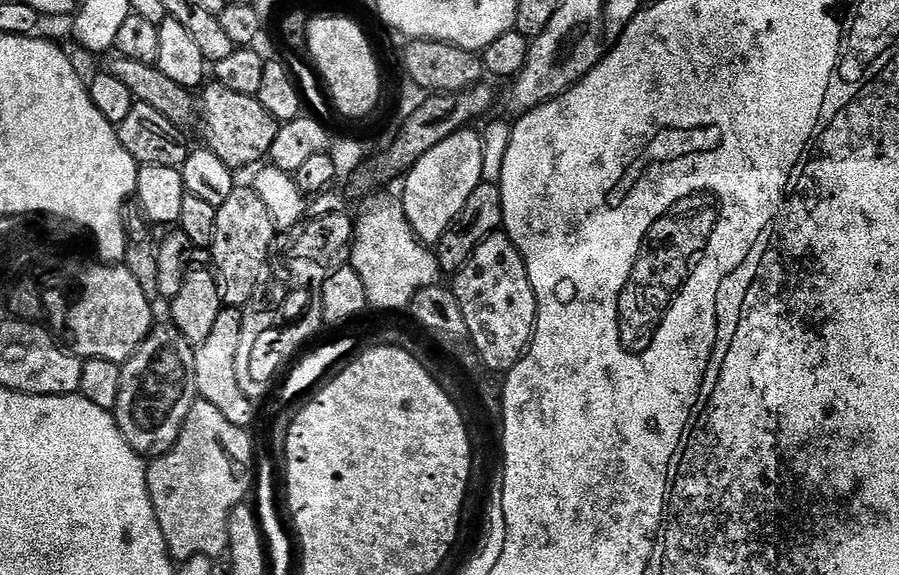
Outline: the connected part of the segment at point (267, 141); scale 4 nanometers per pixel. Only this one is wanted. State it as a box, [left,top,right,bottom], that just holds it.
[198,82,278,170]

